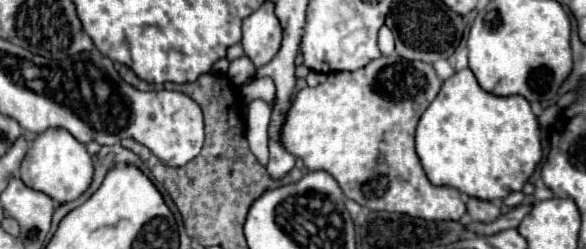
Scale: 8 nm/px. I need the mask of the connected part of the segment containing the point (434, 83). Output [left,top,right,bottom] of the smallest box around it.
[283,55,465,221]

